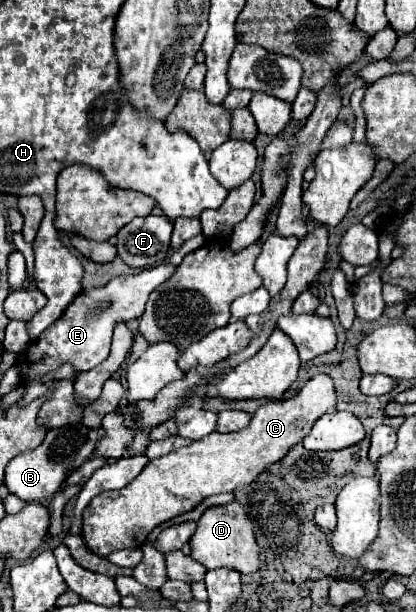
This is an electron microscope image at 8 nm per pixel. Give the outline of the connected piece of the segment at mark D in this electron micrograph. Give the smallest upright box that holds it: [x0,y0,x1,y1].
[189,501,259,573]

